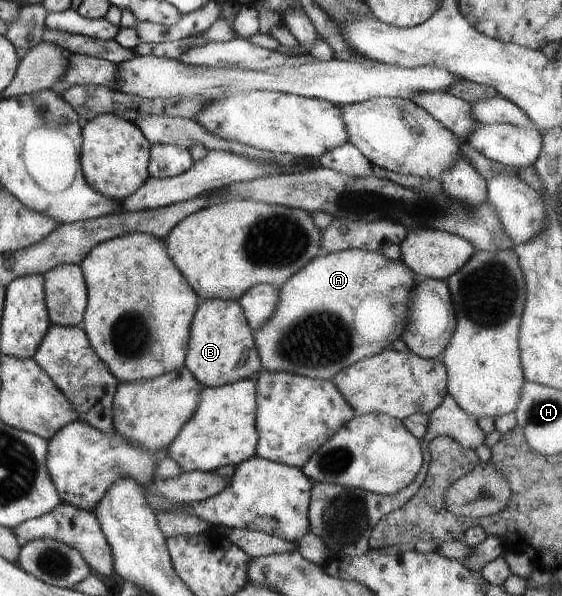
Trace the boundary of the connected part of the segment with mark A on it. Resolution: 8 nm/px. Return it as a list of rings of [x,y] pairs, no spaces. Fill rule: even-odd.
[[[347,249],[317,255],[283,284],[273,316],[253,331],[263,368],[315,379],[332,379],[354,362],[383,352],[391,341],[367,342],[354,325],[356,308],[371,293],[383,294],[391,300],[394,312],[399,316],[391,337],[395,342],[400,333],[405,332],[409,292],[415,284],[415,274],[403,260],[390,259],[380,251]]]

